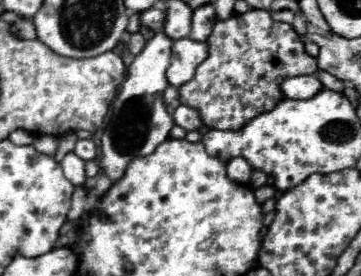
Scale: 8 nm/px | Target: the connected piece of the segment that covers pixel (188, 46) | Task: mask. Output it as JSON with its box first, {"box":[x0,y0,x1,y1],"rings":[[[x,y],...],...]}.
{"box":[166,37,208,87],"rings":[[[188,37],[172,43],[172,63],[166,71],[168,83],[180,87],[194,77],[196,67],[208,57],[208,43],[192,41]]]}

